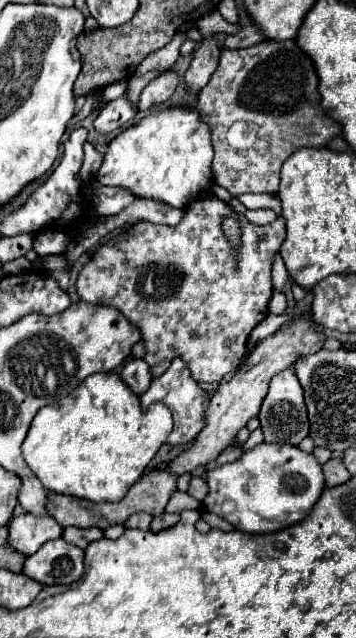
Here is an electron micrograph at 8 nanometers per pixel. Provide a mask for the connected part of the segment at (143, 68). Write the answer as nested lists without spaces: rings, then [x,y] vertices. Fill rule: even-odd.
[[[186,31],[176,33],[174,39],[172,39],[166,47],[162,47],[160,51],[154,51],[152,55],[148,55],[148,57],[136,67],[134,77],[140,77],[140,75],[144,75],[144,73],[148,73],[148,71],[154,71],[154,69],[158,69],[158,71],[166,71],[166,69],[170,69],[170,67],[174,65],[174,61],[178,59],[178,55],[180,55],[180,47],[182,47],[182,43],[184,43],[186,39],[188,39]]]

